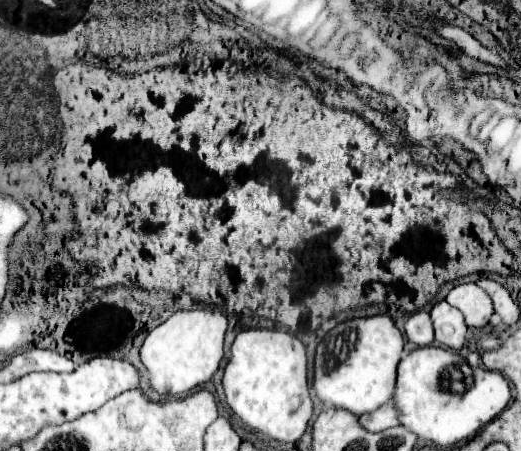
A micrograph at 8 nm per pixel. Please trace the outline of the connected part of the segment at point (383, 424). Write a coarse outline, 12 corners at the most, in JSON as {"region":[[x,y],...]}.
{"region":[[391,403],[361,415],[359,423],[369,433],[397,425]]}

